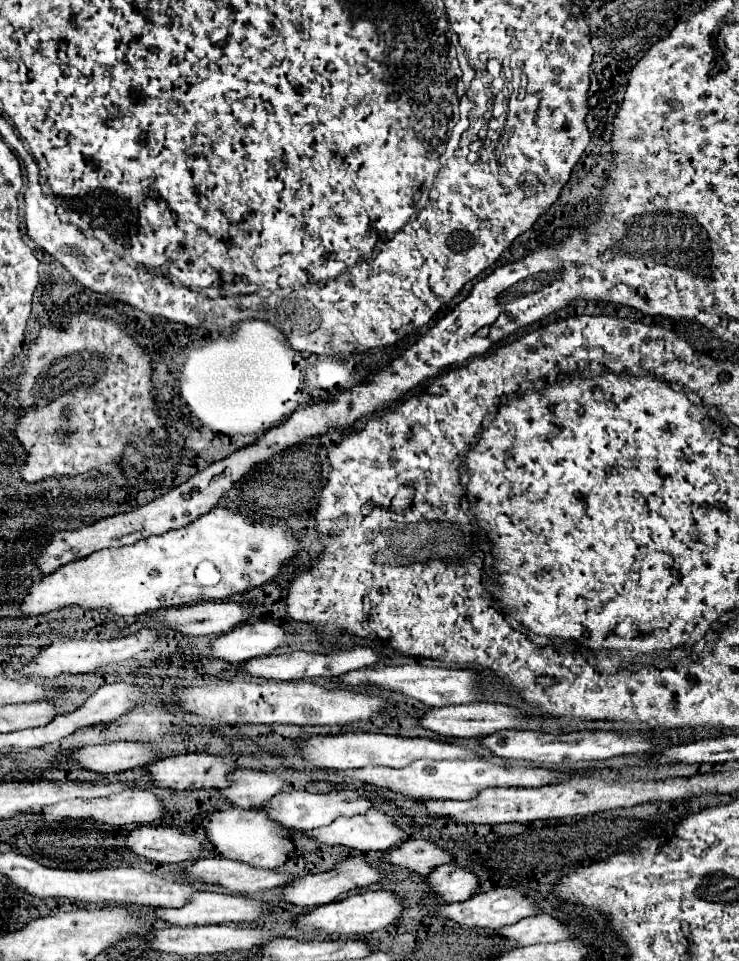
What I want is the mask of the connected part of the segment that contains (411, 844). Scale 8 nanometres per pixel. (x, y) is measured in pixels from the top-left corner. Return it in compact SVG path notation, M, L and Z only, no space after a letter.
M405 840L401 846L389 850L381 862L387 862L391 866L407 868L413 874L427 876L433 868L447 864L451 860L451 854L439 846L435 846L431 840Z

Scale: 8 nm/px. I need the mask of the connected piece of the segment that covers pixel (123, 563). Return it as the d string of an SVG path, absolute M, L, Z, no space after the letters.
M213 508L181 530L149 536L133 546L99 550L83 560L61 566L55 574L31 586L29 594L21 600L19 616L33 618L79 606L111 618L167 606L225 600L275 578L279 568L293 558L297 550L297 536L287 530L281 520L263 526L261 520Z

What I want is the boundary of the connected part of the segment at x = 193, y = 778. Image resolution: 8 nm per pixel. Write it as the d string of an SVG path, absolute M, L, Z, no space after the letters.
M193 752L151 762L147 772L151 774L153 788L185 792L199 788L225 788L229 784L227 774L231 774L233 768L229 756Z

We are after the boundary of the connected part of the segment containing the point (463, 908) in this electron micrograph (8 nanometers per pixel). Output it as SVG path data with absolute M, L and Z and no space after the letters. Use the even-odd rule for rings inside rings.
M495 888L495 890L489 890L489 892L475 892L465 902L441 906L441 910L437 910L439 918L453 920L455 924L467 926L467 928L499 928L499 926L515 924L517 920L521 920L525 916L539 914L539 912L541 912L539 906L529 902L517 888Z

